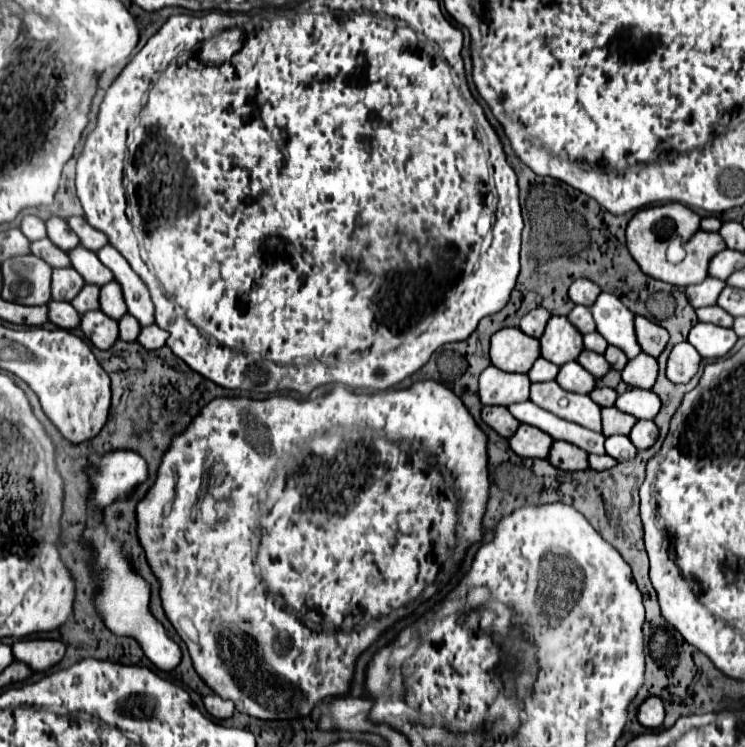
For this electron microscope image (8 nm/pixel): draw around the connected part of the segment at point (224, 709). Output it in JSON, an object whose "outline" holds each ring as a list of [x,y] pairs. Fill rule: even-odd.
{"outline":[[[207,695],[207,697],[203,699],[203,703],[205,703],[207,713],[213,715],[215,719],[227,719],[227,717],[231,717],[233,711],[235,711],[233,703],[221,699],[219,695]]]}

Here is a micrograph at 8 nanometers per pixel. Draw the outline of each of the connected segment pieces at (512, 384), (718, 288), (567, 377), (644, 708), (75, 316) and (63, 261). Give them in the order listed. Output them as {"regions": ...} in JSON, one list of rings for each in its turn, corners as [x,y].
{"regions":[[[[489,365],[479,377],[479,397],[483,405],[521,403],[529,399],[529,377],[523,373],[507,373]]],[[[707,277],[703,283],[687,287],[687,299],[689,299],[689,303],[691,303],[695,309],[707,307],[707,305],[715,305],[715,303],[717,303],[717,297],[719,297],[719,293],[723,291],[725,285],[727,285],[727,283],[721,281],[721,279]]],[[[577,361],[565,363],[559,369],[559,375],[555,379],[565,391],[571,393],[585,393],[589,395],[595,389],[595,377],[589,375],[589,371],[585,371]]],[[[647,697],[637,709],[637,719],[643,727],[651,727],[651,729],[659,727],[663,723],[663,717],[665,717],[665,709],[659,697]]],[[[49,303],[49,321],[61,329],[73,331],[81,323],[81,315],[75,311],[71,303]]],[[[49,239],[33,241],[31,251],[33,251],[33,255],[41,257],[43,261],[47,261],[51,267],[71,267],[69,255],[65,251],[61,251],[59,247],[55,247]]]]}

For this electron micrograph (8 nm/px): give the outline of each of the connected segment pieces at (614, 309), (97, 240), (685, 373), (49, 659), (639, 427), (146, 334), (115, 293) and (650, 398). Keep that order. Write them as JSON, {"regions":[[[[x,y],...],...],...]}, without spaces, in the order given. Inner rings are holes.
{"regions":[[[[601,293],[591,307],[591,313],[595,317],[597,331],[607,339],[609,345],[623,349],[629,359],[641,353],[635,339],[635,315],[613,293]]],[[[71,217],[71,219],[67,219],[67,223],[77,233],[77,237],[81,239],[81,245],[87,247],[89,251],[99,251],[101,247],[105,247],[109,243],[107,235],[101,233],[101,231],[97,231],[97,229],[93,229],[85,221],[85,217]]],[[[679,343],[673,347],[667,361],[667,377],[673,383],[689,383],[699,369],[699,353],[691,343]]],[[[27,639],[13,645],[17,661],[27,663],[33,671],[47,671],[57,665],[65,655],[65,645],[55,639]]],[[[637,421],[631,435],[629,435],[629,439],[633,441],[633,445],[639,451],[653,447],[657,437],[659,437],[659,429],[657,429],[657,425],[653,421]]],[[[151,325],[151,327],[143,327],[143,329],[141,329],[141,335],[139,335],[137,341],[139,341],[145,349],[153,351],[153,349],[161,349],[161,347],[165,345],[167,337],[169,337],[167,331],[159,329],[157,325]]],[[[115,281],[101,287],[101,299],[99,301],[101,301],[101,311],[105,315],[109,315],[111,319],[119,321],[127,313],[127,305],[123,301],[121,287]]],[[[629,389],[617,397],[615,407],[623,413],[629,413],[637,419],[655,419],[661,409],[661,401],[653,391]]]]}

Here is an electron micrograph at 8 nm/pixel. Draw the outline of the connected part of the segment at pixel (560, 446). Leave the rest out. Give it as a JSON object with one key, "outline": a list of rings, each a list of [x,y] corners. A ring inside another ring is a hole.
{"outline":[[[555,441],[549,453],[549,463],[553,463],[553,467],[565,469],[565,471],[585,471],[589,469],[587,463],[587,453],[581,451],[579,447],[573,447],[571,443],[561,443]]]}

